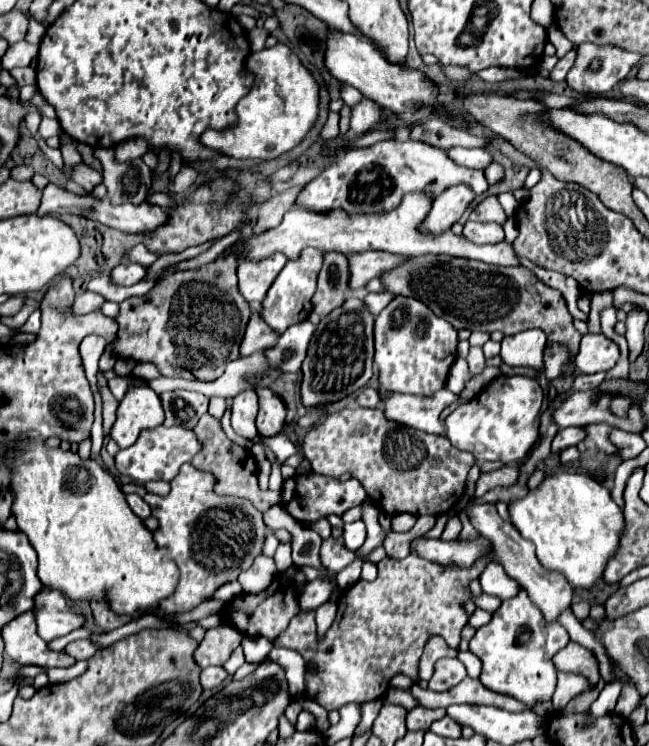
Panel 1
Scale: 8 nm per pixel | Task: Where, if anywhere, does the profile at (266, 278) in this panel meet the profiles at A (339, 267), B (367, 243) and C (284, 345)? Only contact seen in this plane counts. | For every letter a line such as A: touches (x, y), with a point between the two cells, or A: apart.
A: apart
B: touches (266, 258)
C: apart

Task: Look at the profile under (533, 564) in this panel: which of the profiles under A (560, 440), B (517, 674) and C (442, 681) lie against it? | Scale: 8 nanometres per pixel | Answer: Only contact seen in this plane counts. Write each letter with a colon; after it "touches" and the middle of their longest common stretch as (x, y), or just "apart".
A: apart
B: touches (537, 607)
C: apart

